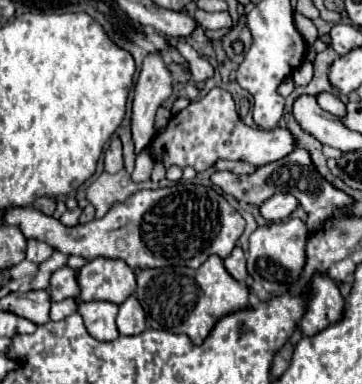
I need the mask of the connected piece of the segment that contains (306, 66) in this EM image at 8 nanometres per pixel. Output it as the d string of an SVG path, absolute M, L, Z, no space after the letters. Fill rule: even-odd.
M304 61L296 71L294 71L294 83L296 85L306 85L312 81L312 75L314 75L314 69L312 69L312 63L310 61Z

